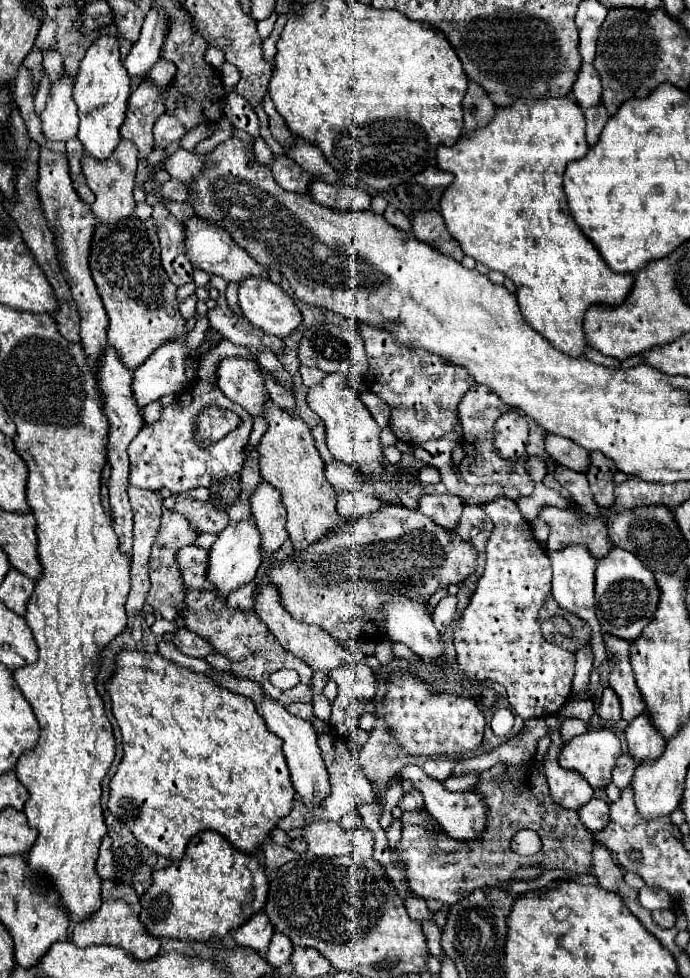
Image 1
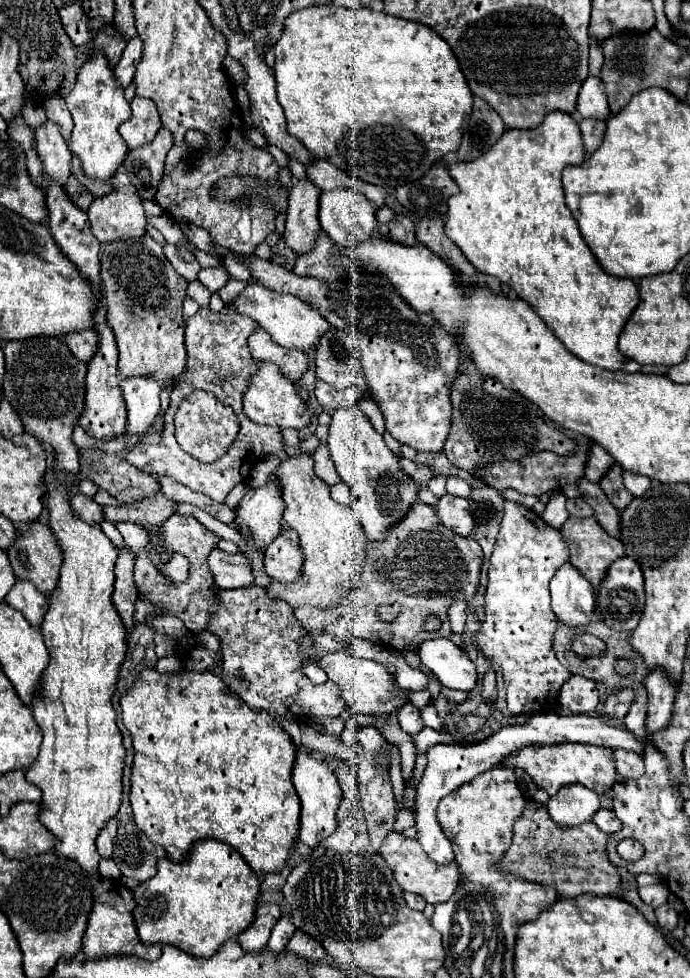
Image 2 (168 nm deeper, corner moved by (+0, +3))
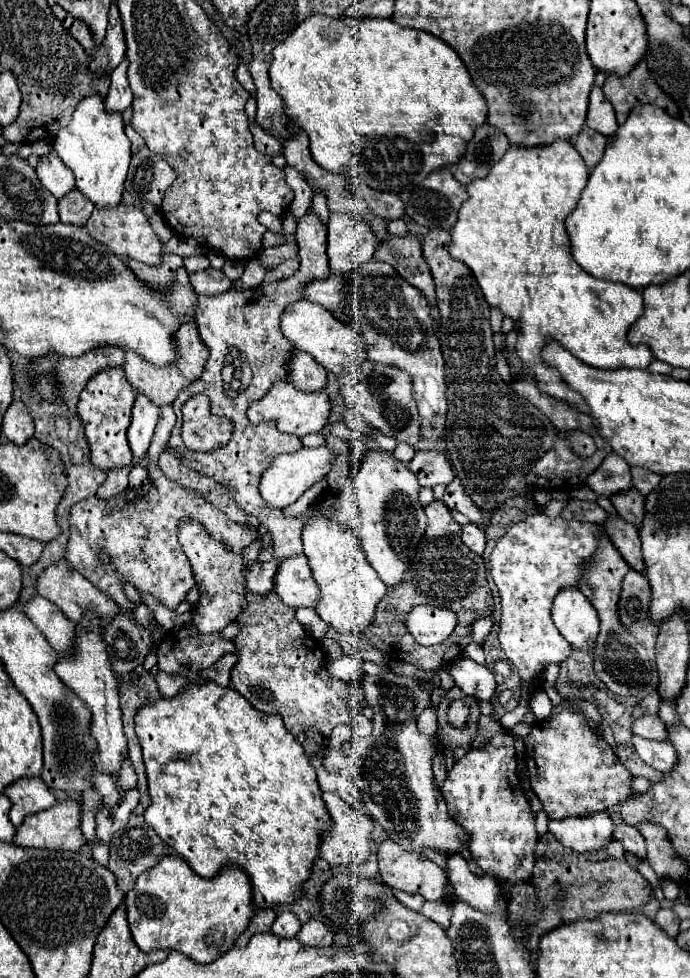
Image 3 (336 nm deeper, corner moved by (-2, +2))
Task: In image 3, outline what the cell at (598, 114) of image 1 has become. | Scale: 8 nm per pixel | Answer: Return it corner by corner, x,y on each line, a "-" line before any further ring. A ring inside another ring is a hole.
585,126
585,130
581,130
579,136
575,136
571,142
577,148
577,152
583,156
587,168
593,170
595,162
599,162
599,158
603,156
603,150
605,150
605,144
607,144
607,136
597,134
595,130
589,130

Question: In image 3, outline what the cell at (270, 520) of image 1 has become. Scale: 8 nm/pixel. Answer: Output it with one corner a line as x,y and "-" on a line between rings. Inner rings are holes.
295,554
279,560
275,574
275,592
291,608
315,606
319,592
315,590
315,580
311,578
311,568
305,554

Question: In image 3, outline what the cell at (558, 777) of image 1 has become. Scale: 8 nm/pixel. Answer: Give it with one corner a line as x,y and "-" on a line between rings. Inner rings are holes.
593,812
563,820
551,820
549,832
575,852
599,850
613,838
613,820
607,812

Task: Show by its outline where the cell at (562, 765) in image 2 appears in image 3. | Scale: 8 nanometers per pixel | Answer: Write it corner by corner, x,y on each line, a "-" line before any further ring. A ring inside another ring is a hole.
561,710
537,722
525,740
525,762
533,792
551,820
607,810
627,798
627,794
633,794
629,788
631,772
621,766
611,746
591,730
581,712

